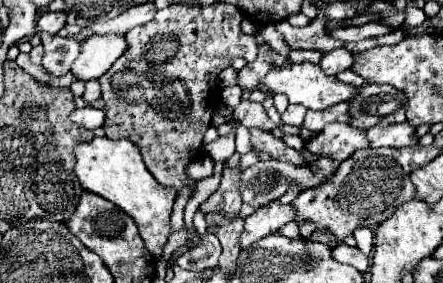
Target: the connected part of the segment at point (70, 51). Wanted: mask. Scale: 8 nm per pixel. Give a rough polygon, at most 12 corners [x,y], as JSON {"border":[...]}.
{"border":[[41,34],[43,70],[63,76],[81,52],[75,38]]}

